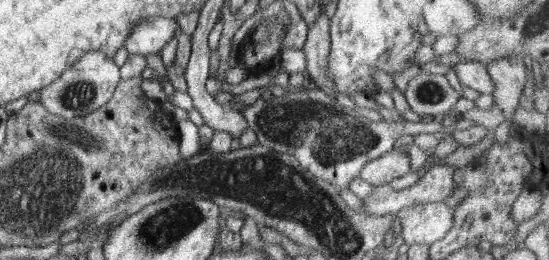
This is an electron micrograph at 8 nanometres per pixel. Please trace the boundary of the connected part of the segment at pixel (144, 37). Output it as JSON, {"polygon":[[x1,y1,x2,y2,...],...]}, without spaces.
{"polygon":[[149,16,134,24,130,36,126,37,124,47,130,55,159,54,180,29,176,18]]}

